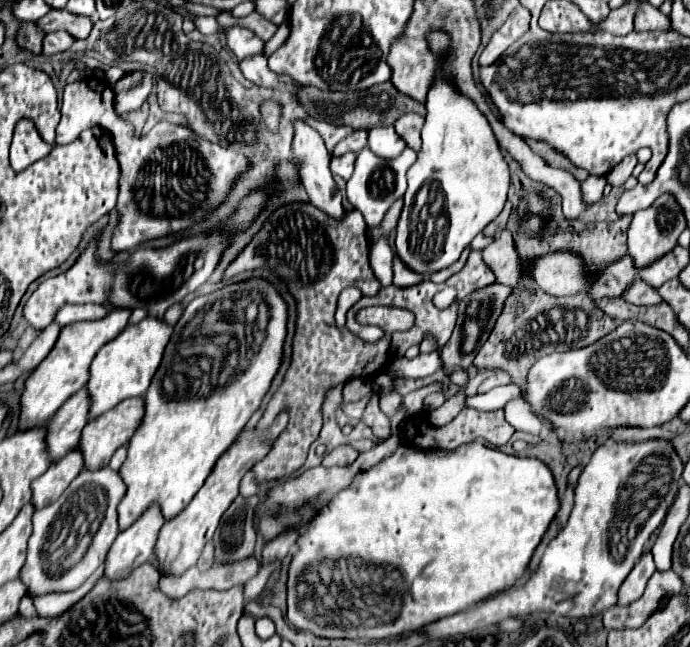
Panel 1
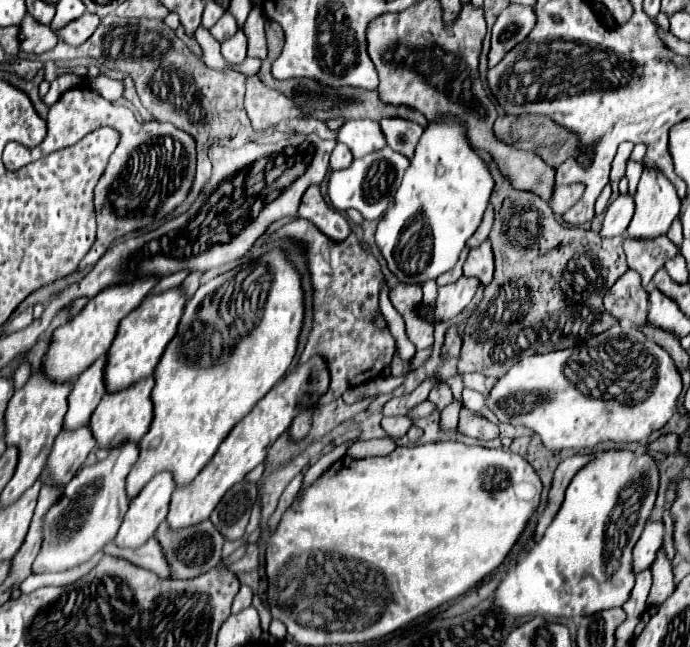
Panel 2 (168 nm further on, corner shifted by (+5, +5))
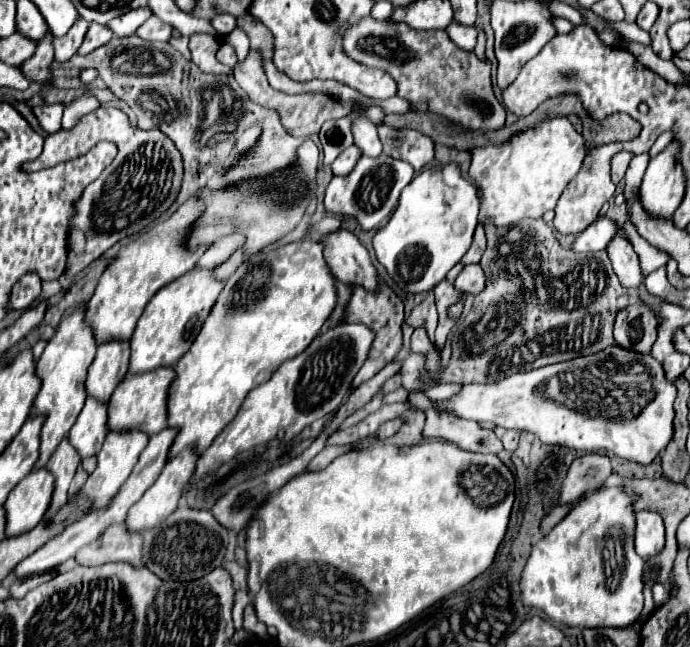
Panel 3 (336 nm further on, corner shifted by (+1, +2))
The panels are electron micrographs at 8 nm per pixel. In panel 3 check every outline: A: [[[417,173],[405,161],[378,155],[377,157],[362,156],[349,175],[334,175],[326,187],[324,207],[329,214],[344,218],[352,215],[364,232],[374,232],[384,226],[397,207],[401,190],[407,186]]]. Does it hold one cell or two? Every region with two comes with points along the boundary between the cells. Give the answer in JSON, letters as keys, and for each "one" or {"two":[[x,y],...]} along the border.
{"A":"one"}

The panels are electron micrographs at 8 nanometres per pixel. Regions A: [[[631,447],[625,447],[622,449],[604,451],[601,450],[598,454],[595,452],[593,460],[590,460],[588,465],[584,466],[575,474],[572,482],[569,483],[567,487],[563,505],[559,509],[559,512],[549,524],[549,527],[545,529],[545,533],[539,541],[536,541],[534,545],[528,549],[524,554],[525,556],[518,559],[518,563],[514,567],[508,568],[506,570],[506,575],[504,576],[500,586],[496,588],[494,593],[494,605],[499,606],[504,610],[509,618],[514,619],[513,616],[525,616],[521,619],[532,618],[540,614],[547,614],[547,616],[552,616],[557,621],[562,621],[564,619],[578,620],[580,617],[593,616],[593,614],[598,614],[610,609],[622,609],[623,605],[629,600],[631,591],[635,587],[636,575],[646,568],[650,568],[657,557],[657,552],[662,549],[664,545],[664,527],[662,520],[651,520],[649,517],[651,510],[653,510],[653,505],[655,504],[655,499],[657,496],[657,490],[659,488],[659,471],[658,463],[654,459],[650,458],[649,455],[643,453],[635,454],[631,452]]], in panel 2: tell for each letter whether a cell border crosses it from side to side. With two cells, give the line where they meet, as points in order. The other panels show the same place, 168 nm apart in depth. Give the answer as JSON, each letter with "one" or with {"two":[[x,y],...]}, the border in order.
{"A":{"two":[[649,517],[631,550],[632,570],[636,574]]}}

